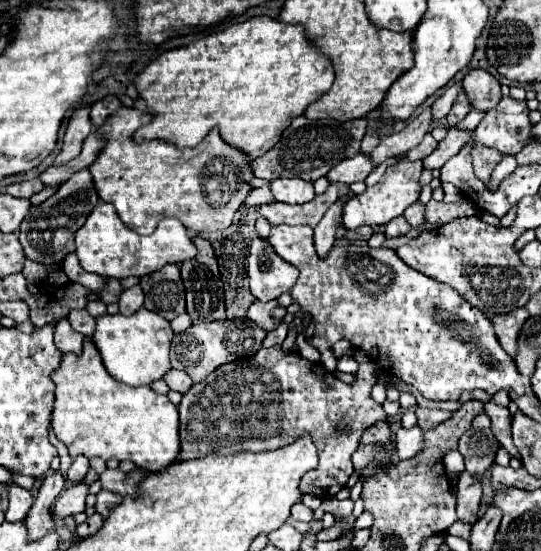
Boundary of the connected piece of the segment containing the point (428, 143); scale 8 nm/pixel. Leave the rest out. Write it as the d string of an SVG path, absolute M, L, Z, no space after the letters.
M426 134L424 140L422 140L418 146L414 146L414 148L406 154L406 160L410 160L410 162L422 160L422 158L426 158L428 154L432 154L432 150L434 150L436 146L438 146L438 142L436 142L430 134Z

